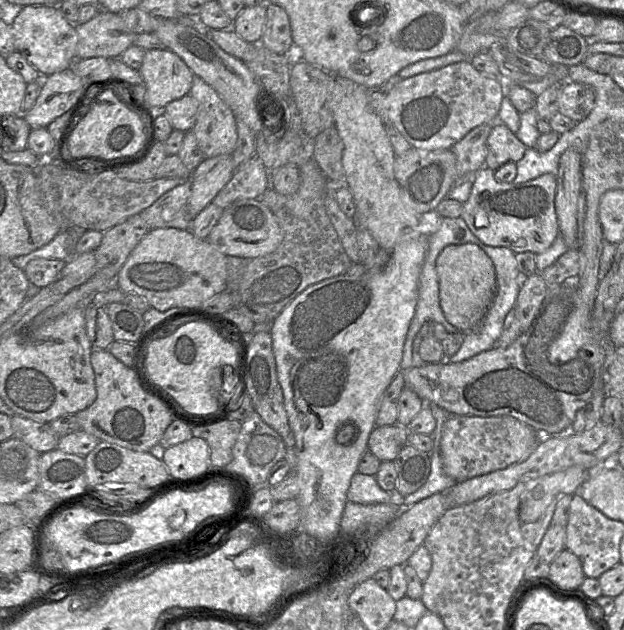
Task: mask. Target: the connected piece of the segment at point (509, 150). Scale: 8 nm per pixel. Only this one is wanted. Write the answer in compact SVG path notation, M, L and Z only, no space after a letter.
M495 121L487 139L485 166L497 170L507 162L517 163L526 151L526 146L505 124Z

